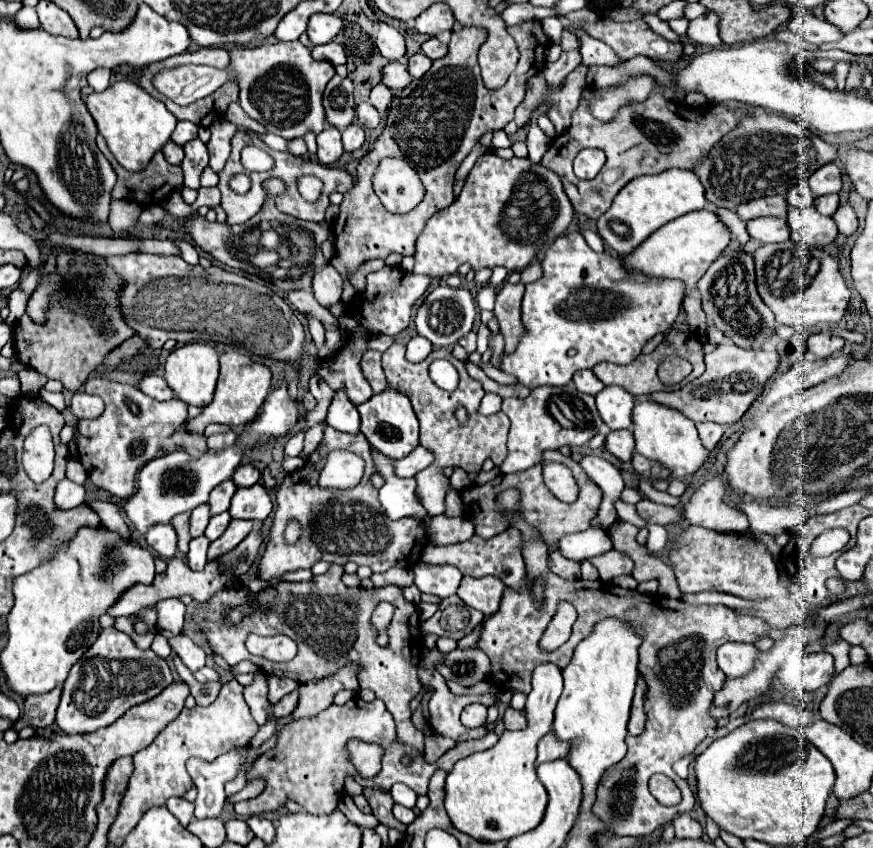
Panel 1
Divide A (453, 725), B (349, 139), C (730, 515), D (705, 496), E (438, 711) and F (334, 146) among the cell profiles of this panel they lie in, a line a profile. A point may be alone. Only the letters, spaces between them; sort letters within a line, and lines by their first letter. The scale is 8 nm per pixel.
A E
B
C D
F

